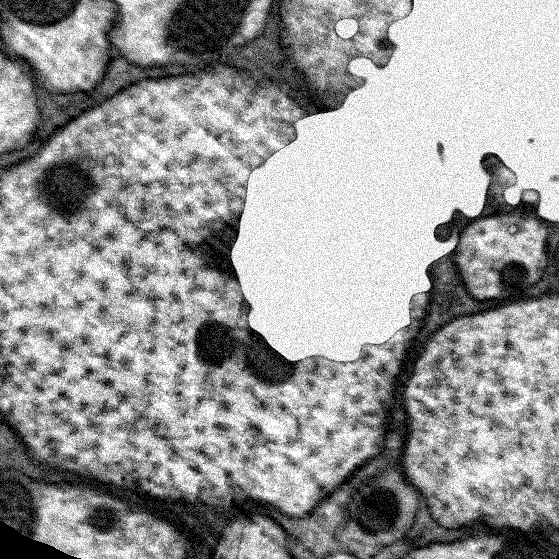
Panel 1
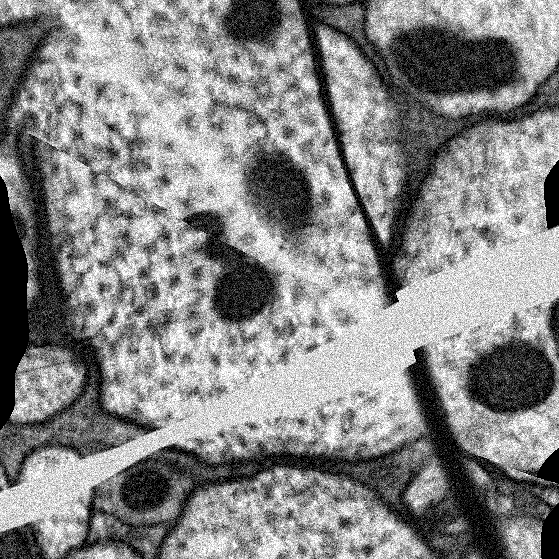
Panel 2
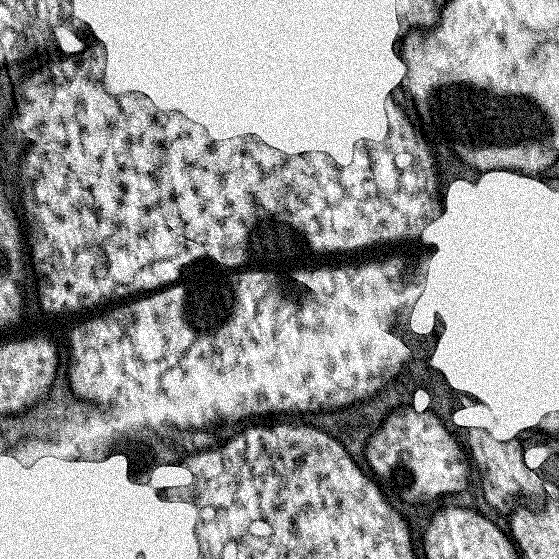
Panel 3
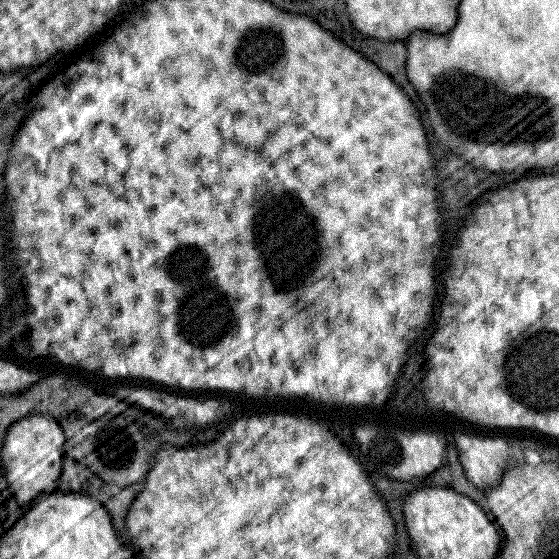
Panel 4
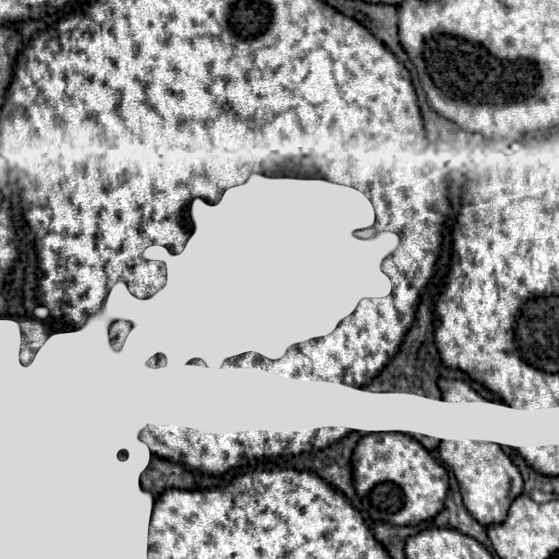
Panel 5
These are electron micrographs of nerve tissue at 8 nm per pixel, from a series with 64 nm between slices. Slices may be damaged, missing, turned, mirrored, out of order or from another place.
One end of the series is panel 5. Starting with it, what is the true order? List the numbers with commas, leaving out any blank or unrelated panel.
5, 4, 2, 1, 3

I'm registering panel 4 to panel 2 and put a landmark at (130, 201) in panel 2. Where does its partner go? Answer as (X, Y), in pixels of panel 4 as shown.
(95, 218)

